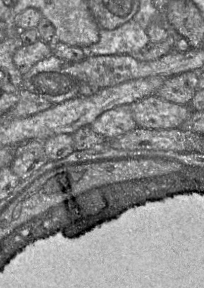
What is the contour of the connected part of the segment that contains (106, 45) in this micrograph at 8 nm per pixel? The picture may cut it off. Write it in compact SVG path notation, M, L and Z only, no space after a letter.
M133 19L122 24L121 26L112 29L99 30L99 40L95 44L88 47L81 47L85 49L88 56L98 55L137 55L150 42L146 31Z

